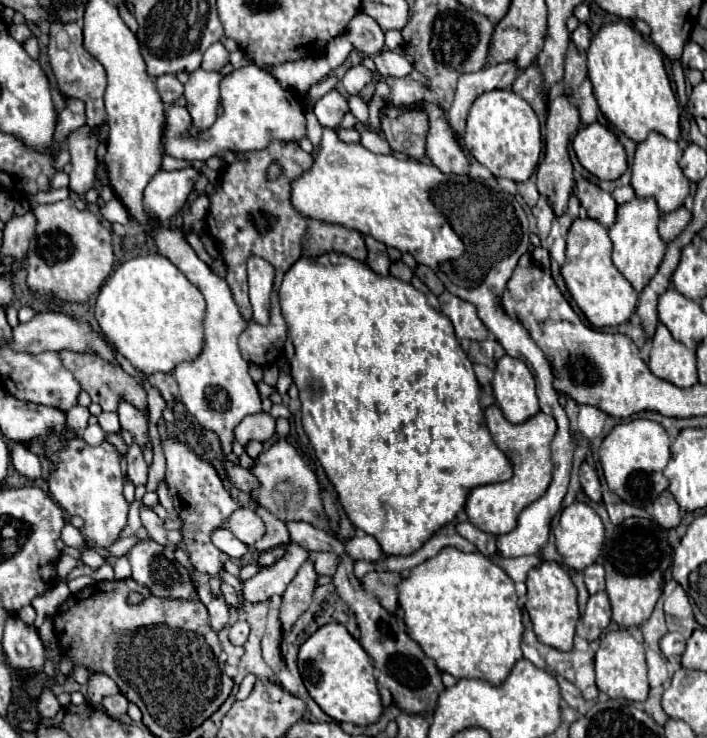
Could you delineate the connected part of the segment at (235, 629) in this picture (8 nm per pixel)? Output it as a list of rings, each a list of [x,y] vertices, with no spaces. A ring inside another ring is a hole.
[[[238,620],[232,628],[230,628],[230,642],[234,646],[242,646],[246,640],[248,640],[248,634],[250,634],[250,626],[246,620]]]

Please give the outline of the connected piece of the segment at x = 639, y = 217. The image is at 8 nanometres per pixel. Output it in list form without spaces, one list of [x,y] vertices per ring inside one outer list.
[[[634,196],[630,202],[618,206],[616,222],[608,228],[608,234],[614,244],[612,262],[626,276],[626,280],[634,286],[636,292],[642,292],[642,288],[650,282],[666,252],[666,242],[658,234],[658,220],[660,220],[660,210],[656,200]]]

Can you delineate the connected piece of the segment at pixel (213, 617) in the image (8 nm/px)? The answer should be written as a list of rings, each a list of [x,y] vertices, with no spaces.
[[[216,596],[210,604],[208,604],[208,614],[210,624],[214,630],[222,630],[228,622],[228,614],[230,614],[230,606],[224,602],[222,596]]]

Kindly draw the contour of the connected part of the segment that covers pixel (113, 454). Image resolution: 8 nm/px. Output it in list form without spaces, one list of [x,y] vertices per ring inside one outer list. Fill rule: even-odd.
[[[34,438],[24,446],[54,464],[48,494],[68,516],[80,516],[84,520],[84,526],[80,528],[84,540],[94,542],[98,548],[112,546],[126,526],[130,508],[122,494],[122,466],[118,450],[112,444],[90,446],[82,438],[70,438],[66,444],[52,442],[48,438]]]

